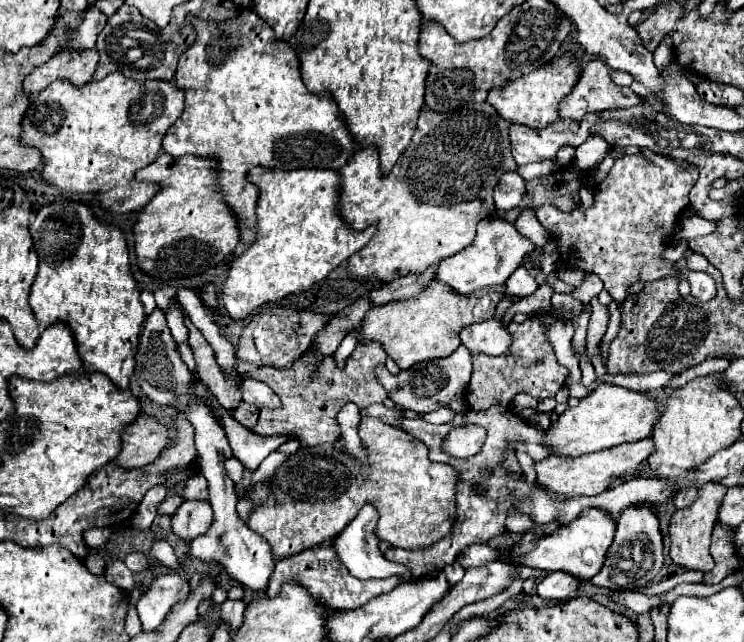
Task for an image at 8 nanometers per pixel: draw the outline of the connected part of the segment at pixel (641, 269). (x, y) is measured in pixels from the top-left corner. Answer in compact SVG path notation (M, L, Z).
M654 154L624 156L624 160L614 162L610 174L598 184L592 208L576 208L570 214L556 212L556 208L540 208L536 218L556 240L560 260L566 266L598 274L610 296L620 304L626 296L640 292L644 282L676 276L676 268L688 276L692 296L710 302L716 296L716 284L710 274L686 270L686 258L678 262L664 262L660 258L668 246L666 236L678 224L678 214L690 206L688 192L696 180L696 166L684 170L668 158Z

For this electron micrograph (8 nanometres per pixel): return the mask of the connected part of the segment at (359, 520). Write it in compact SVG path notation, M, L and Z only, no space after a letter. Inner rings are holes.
M364 506L358 516L332 540L332 548L338 556L338 560L350 570L352 576L360 578L360 580L370 580L370 578L390 578L390 576L398 576L400 582L412 582L412 576L410 576L410 570L402 564L394 564L394 562L388 562L382 552L378 550L378 538L374 534L374 528L376 528L376 510L372 506Z

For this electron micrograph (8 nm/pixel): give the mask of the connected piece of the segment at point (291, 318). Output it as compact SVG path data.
M264 306L246 326L240 336L240 344L236 350L238 360L250 362L254 366L274 366L274 368L290 368L302 354L308 350L312 336L324 326L332 314L312 314L312 312L296 312L280 306Z

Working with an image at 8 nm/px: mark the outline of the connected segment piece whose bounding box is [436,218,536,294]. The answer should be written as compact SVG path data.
M485 218L478 224L474 242L456 252L456 256L450 256L448 260L442 260L436 272L436 280L448 284L458 294L472 294L478 288L502 284L510 278L510 274L522 264L524 256L532 252L536 246L518 234L518 230L500 218Z

